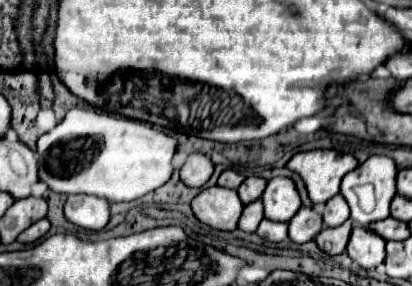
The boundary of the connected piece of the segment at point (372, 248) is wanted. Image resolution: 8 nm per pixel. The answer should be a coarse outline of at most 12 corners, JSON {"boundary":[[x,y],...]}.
{"boundary":[[354,227],[348,255],[362,267],[378,267],[386,241],[368,227]]}

